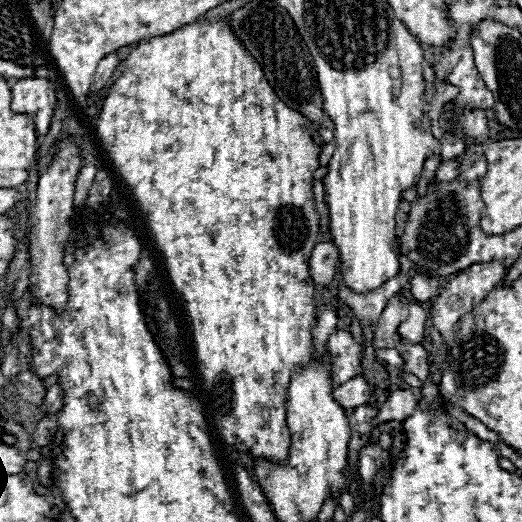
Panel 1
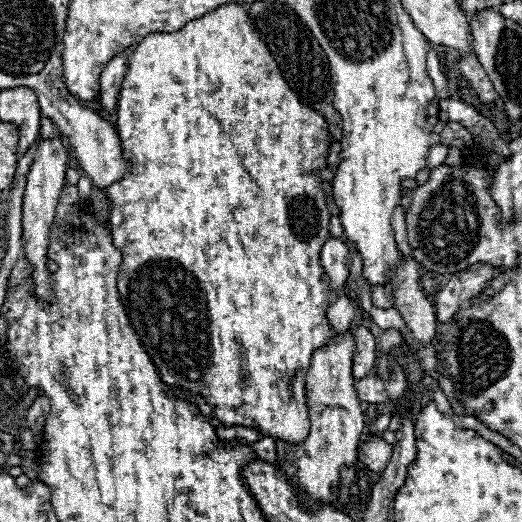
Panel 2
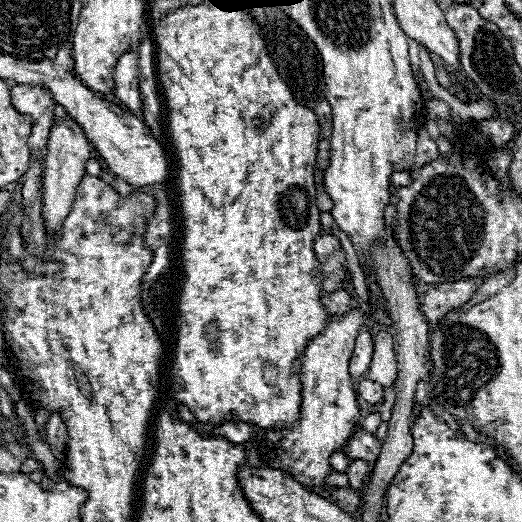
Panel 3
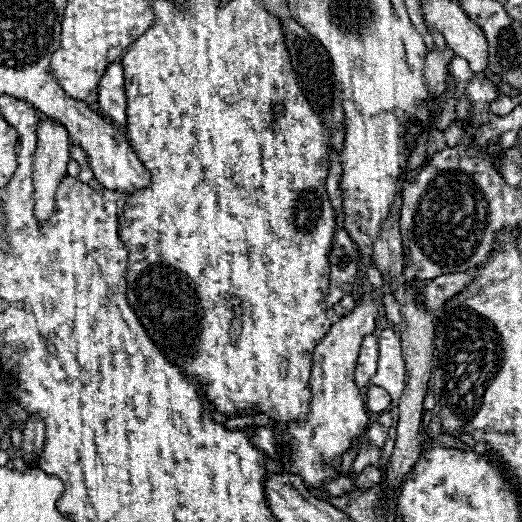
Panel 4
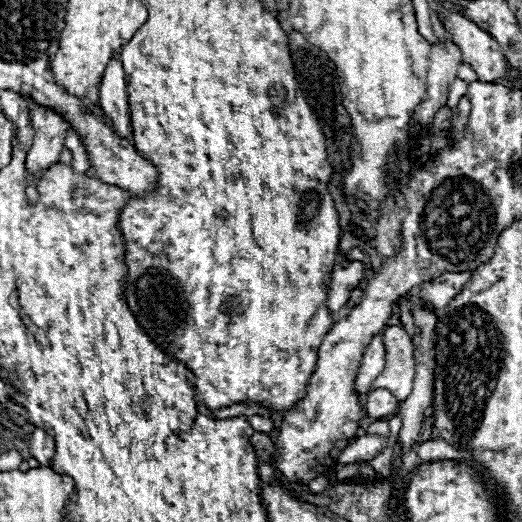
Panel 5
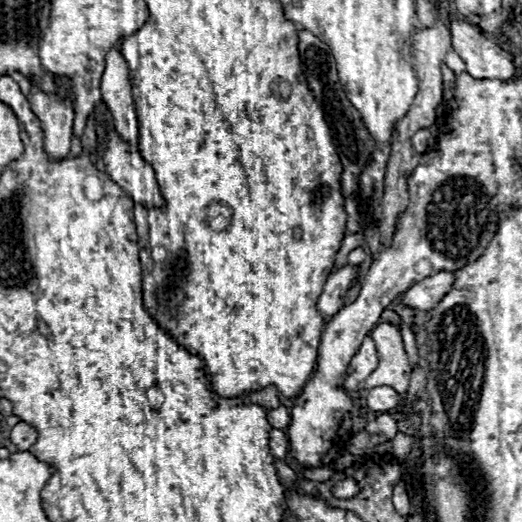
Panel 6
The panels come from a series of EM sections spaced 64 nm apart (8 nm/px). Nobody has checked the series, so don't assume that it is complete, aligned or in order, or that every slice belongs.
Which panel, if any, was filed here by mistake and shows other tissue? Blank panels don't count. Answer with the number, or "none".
none

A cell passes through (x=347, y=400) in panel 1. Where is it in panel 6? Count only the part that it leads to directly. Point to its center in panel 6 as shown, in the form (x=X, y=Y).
(x=382, y=399)

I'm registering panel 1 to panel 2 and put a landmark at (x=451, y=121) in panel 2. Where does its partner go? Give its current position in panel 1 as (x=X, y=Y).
(x=447, y=123)

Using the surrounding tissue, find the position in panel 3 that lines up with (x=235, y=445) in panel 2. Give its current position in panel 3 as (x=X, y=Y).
(x=216, y=446)

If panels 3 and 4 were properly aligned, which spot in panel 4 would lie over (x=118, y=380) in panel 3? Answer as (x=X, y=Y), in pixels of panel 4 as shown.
(x=100, y=375)

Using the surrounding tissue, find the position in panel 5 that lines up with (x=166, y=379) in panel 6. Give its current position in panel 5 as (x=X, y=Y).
(x=156, y=382)

